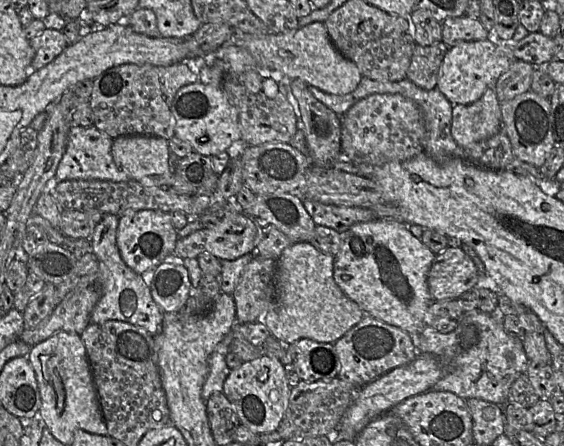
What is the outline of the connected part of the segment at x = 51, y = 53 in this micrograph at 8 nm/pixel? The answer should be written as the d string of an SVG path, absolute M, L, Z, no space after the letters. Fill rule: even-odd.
M44 29L41 33L30 39L35 51L31 62L31 70L39 70L52 62L69 45L62 31Z

